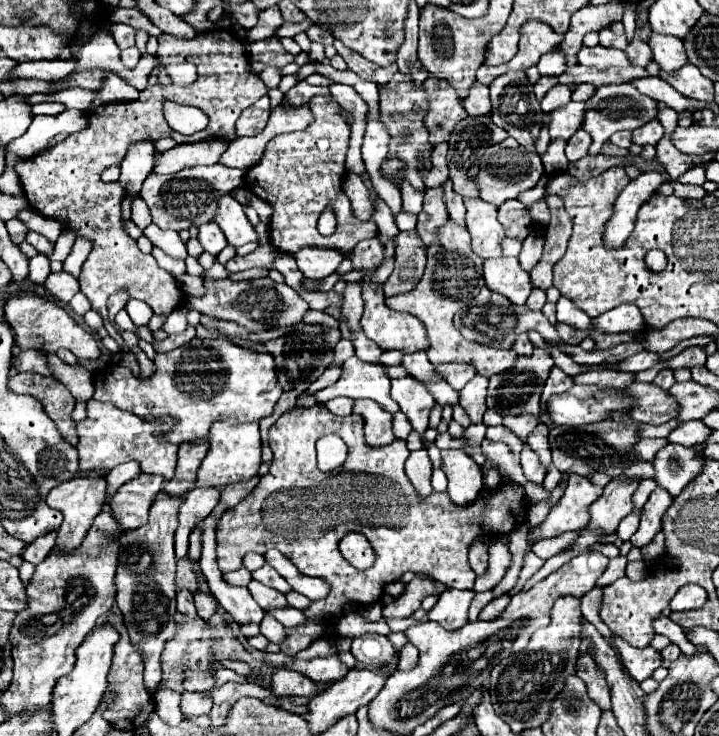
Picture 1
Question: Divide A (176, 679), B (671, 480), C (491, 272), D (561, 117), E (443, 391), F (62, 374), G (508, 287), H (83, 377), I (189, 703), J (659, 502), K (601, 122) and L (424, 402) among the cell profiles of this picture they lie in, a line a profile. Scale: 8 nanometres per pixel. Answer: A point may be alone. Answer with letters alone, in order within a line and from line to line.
A
B
C G
D
E
F H
I
J
K
L

